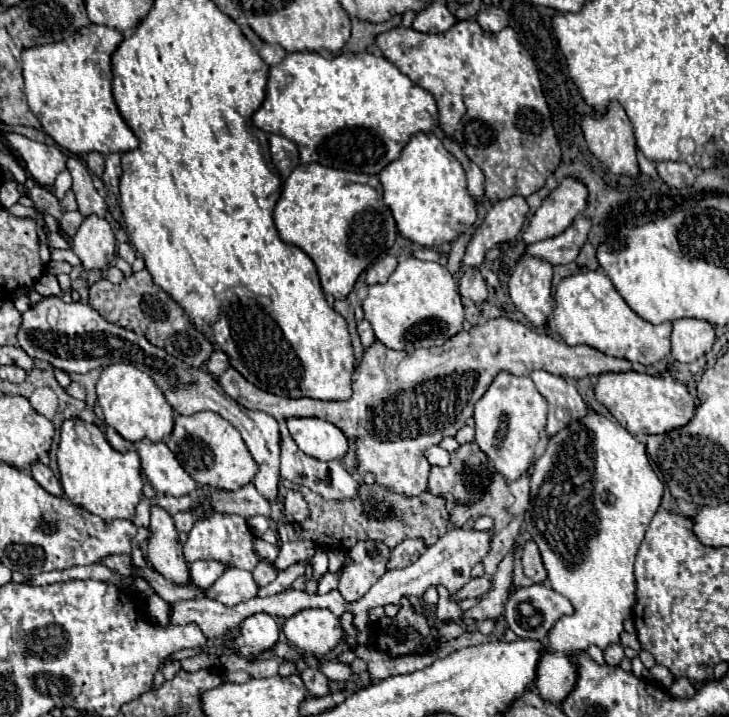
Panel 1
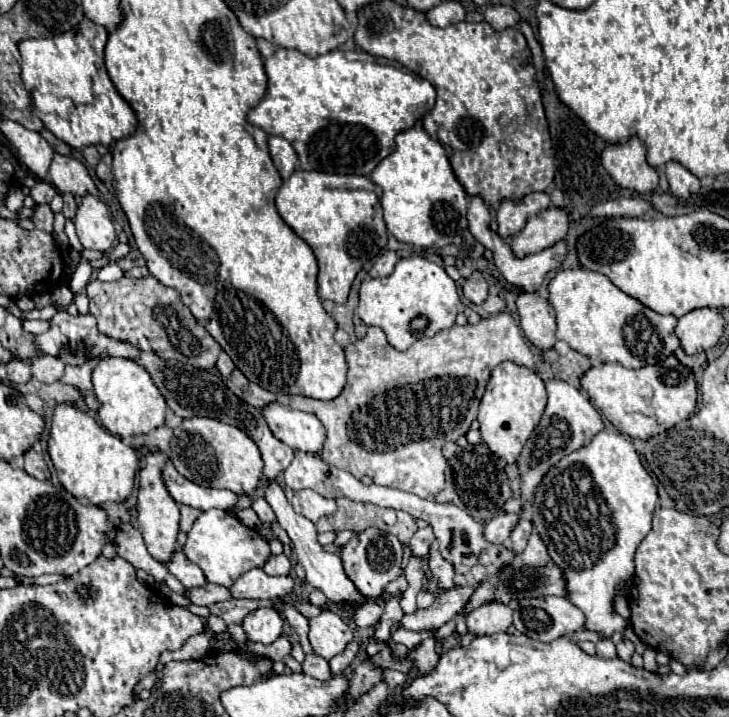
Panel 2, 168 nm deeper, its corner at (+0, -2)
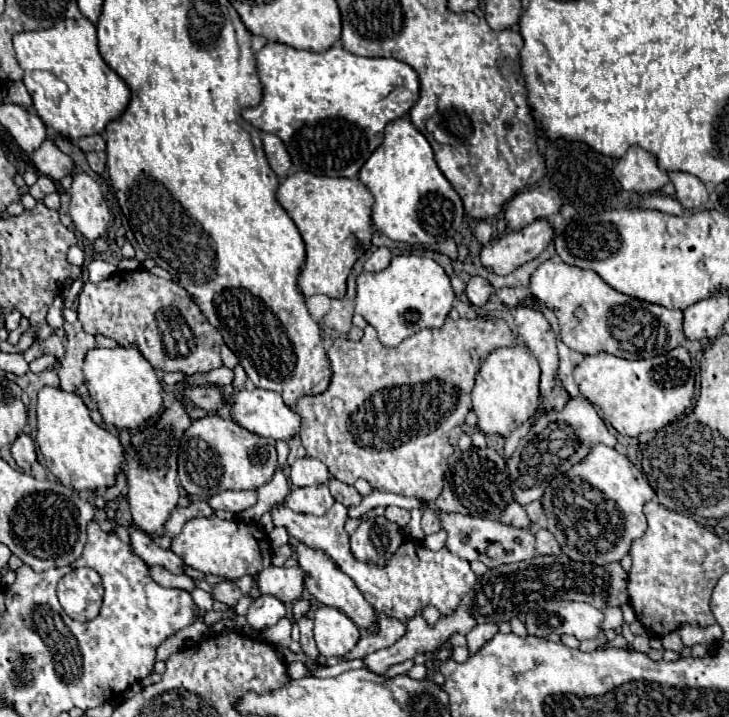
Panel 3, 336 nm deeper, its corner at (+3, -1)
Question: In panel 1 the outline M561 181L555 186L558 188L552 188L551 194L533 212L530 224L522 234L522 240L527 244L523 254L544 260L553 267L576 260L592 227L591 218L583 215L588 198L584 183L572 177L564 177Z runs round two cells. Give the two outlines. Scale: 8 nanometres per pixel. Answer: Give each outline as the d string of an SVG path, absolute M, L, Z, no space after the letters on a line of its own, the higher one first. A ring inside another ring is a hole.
M564 177L533 212L522 240L530 245L562 234L587 207L588 190L584 183Z
M583 214L578 215L571 226L566 228L562 234L527 245L523 254L544 260L553 267L574 262L580 249L586 243L591 227L591 218Z

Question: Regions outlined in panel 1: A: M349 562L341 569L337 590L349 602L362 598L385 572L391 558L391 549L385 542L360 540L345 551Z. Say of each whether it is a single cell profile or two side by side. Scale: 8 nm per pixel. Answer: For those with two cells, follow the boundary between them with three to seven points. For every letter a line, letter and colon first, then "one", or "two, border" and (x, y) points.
A: one

